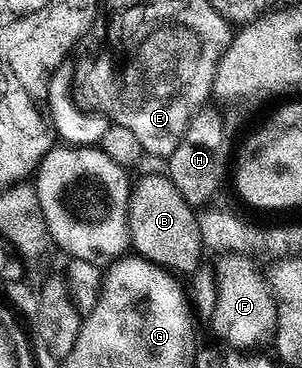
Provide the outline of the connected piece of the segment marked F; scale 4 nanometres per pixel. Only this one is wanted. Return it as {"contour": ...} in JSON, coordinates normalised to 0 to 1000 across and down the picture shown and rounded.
{"contour":[[[748,685],[715,720],[722,791],[709,807],[709,829],[695,875],[709,897],[738,918],[745,938],[805,957],[838,954],[864,929],[897,927],[914,891],[914,826],[881,769],[877,742],[838,712],[825,688]]]}

